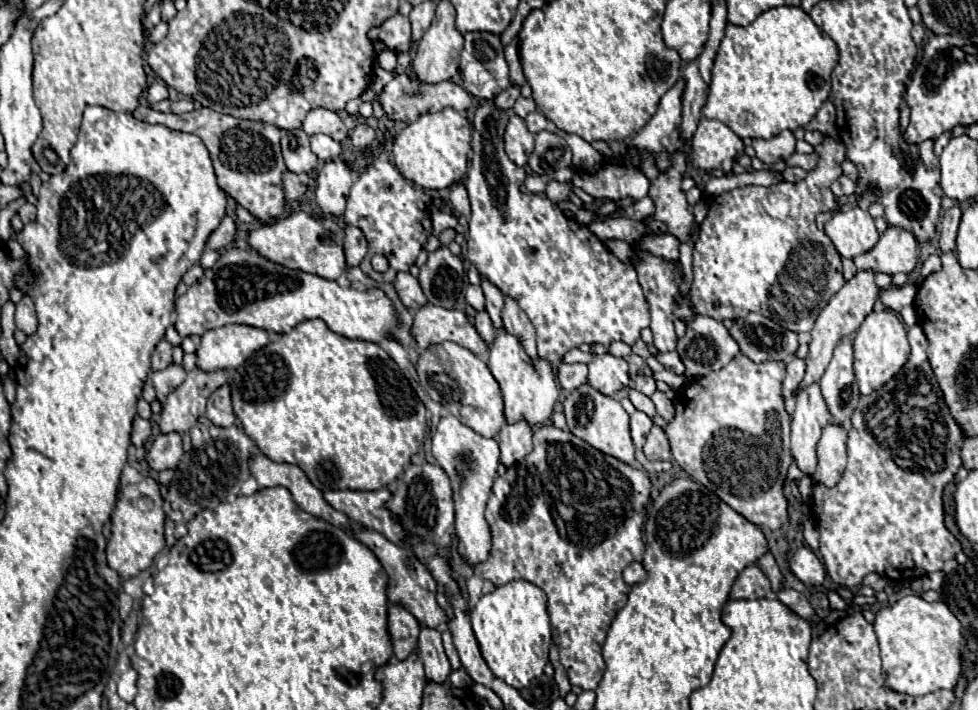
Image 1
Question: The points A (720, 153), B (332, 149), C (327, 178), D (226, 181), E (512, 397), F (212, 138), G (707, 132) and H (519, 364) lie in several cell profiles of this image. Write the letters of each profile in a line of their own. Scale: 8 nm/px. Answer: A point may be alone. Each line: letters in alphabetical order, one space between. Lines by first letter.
A G
B
C
D F
E H

